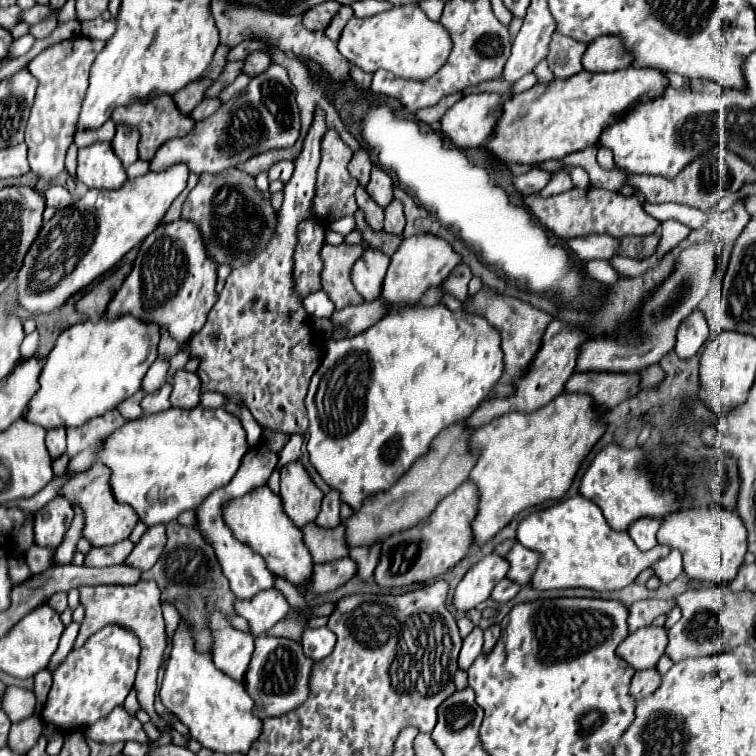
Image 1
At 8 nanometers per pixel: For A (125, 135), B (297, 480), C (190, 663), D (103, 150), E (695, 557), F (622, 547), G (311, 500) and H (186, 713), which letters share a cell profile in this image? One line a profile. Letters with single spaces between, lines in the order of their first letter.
A
B G
C H
D
E
F

